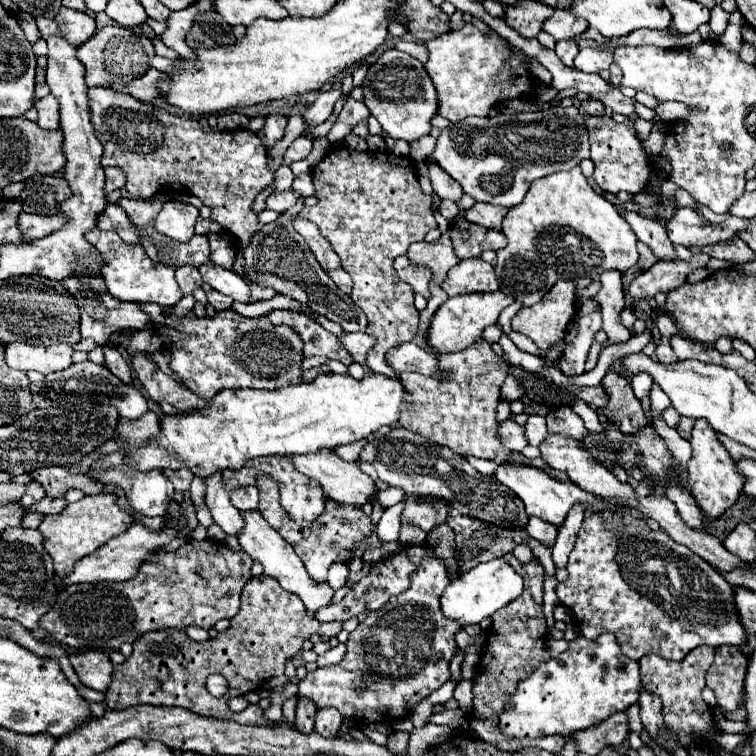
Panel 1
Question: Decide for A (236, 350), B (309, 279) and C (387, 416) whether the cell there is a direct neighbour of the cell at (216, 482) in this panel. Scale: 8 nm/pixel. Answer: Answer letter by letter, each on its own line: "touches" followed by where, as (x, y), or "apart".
A: apart
B: apart
C: touches (213, 474)

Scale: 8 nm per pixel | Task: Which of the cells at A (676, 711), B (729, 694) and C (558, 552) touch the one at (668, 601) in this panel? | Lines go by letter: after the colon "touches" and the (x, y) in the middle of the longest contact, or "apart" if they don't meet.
A: touches (676, 660)
B: touches (730, 644)
C: touches (574, 543)

